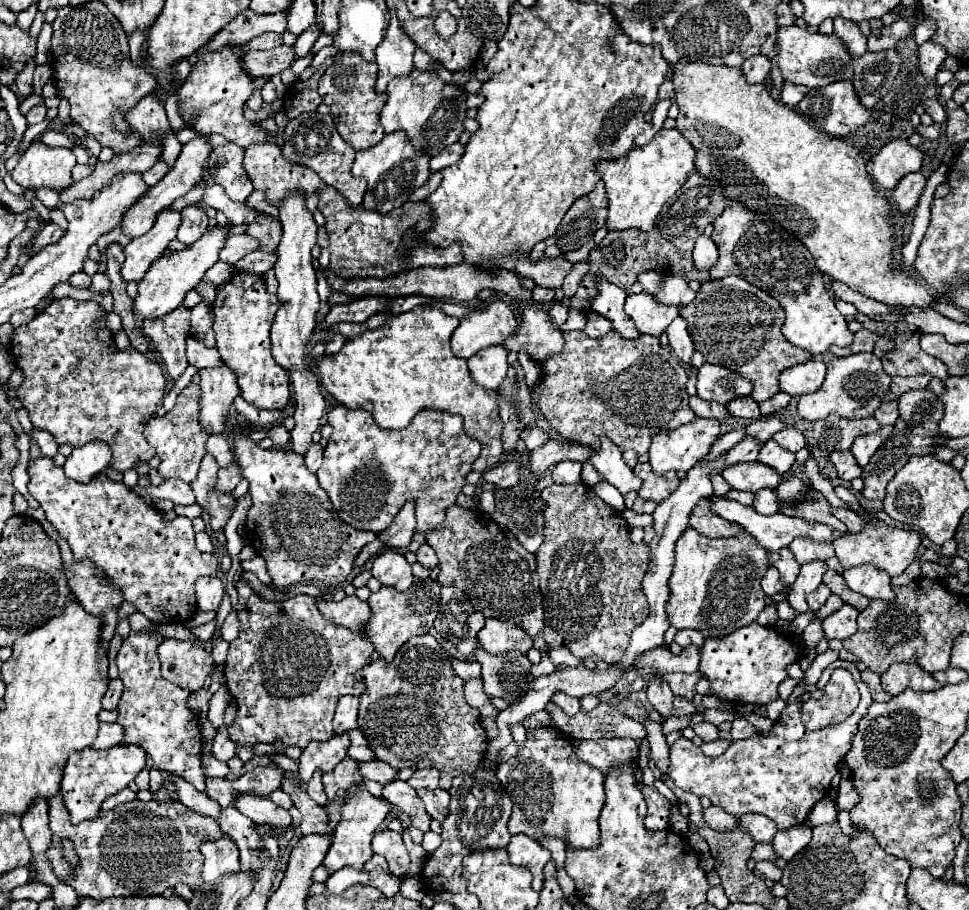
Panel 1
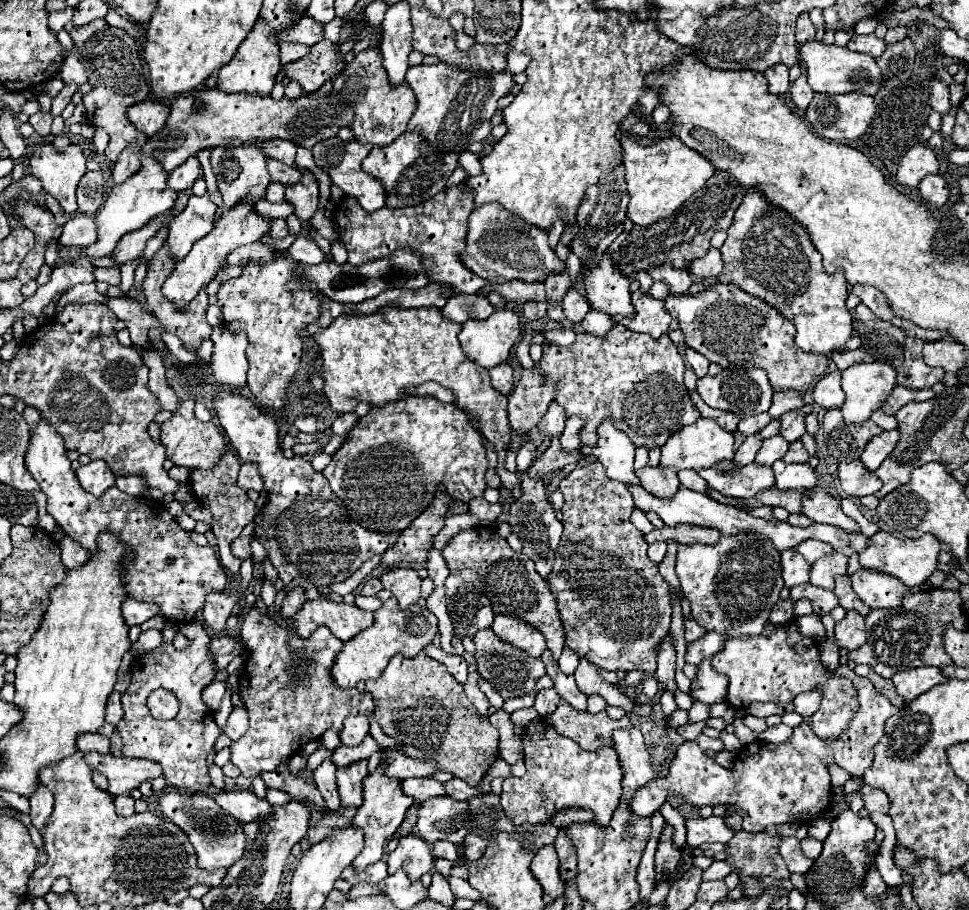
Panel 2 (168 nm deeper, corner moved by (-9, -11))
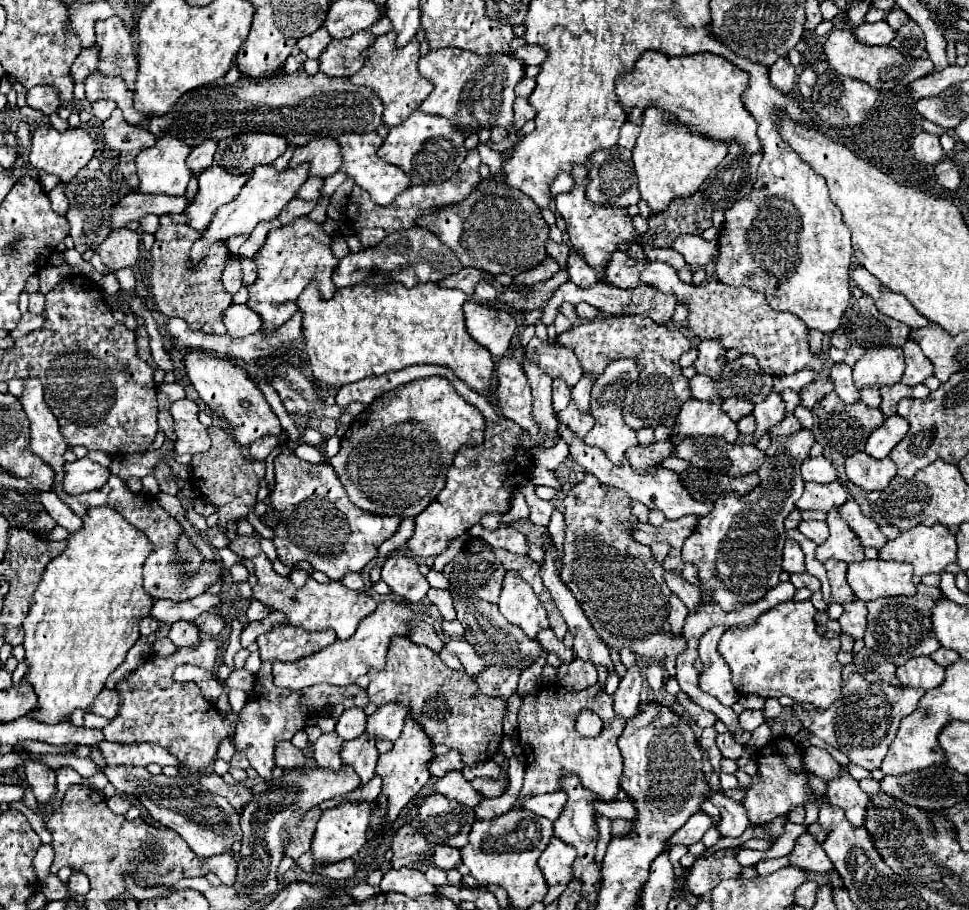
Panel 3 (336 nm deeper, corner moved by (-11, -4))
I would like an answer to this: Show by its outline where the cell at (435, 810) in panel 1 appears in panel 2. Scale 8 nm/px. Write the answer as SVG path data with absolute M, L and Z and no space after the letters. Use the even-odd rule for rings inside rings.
M449 796L427 800L419 806L417 818L421 838L429 844L435 844L439 840L461 844L465 840L465 812L467 804L451 800Z

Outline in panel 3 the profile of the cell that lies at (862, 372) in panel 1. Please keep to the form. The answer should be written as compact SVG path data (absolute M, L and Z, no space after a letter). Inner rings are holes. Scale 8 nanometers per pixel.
M869 349L853 367L853 381L859 391L865 387L891 387L905 371L901 349Z

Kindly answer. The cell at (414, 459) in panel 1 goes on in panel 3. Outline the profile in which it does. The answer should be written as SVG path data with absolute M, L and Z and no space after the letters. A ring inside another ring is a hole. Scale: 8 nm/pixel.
M425 377L401 385L377 397L363 413L353 417L349 429L341 437L341 449L329 459L347 497L359 509L373 515L397 515L415 519L443 489L445 473L457 451L465 445L481 445L485 431L483 415L469 405L445 377Z

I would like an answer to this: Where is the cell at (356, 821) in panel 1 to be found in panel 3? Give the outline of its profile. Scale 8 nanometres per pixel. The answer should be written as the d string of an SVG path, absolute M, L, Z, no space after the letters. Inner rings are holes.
M405 721L405 727L399 735L399 739L393 743L393 749L385 755L379 755L377 759L377 769L375 775L381 777L381 795L387 797L387 815L385 815L385 827L391 829L395 823L399 811L419 793L419 789L429 781L427 773L427 761L433 757L431 753L431 741L429 737L415 725L415 721Z

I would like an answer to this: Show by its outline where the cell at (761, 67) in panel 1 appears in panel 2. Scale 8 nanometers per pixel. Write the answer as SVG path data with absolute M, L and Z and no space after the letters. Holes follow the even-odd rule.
M777 64L765 70L765 78L769 82L769 92L773 94L785 94L789 90L789 68L785 64Z

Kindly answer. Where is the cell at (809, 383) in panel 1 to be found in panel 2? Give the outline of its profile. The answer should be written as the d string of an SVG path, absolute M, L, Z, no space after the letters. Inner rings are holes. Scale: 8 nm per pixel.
M839 370L825 374L815 384L813 400L815 400L815 404L819 404L827 410L829 408L839 408L841 402L845 402L845 396L843 396L843 390L841 390L841 372Z

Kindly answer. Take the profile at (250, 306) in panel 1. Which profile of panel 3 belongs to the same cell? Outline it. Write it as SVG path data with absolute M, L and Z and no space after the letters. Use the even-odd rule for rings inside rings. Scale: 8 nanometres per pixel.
M299 217L289 225L269 231L265 245L253 257L257 265L257 279L255 283L247 285L249 289L247 305L261 317L263 321L261 333L271 335L297 313L297 297L311 281L317 283L317 289L323 299L333 297L337 289L331 283L331 269L335 269L337 259L331 255L329 243L331 237L323 233L321 225L309 221L307 217Z

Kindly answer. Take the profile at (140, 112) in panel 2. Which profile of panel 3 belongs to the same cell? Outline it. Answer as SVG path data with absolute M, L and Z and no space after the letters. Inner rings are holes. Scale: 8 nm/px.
M95 71L85 81L85 97L87 101L99 101L99 99L113 99L121 109L125 121L131 125L139 125L146 119L134 106L134 91L128 90L121 77L105 77L99 71Z

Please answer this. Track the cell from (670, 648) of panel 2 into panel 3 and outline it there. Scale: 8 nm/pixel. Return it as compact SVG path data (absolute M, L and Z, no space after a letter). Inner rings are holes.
M671 597L671 615L669 615L669 623L671 623L671 633L675 637L679 637L679 633L683 631L683 623L687 617L687 609L683 609L683 603L677 597Z

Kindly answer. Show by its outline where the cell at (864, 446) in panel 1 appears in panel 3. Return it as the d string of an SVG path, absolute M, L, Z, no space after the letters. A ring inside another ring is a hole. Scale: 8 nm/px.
M899 415L887 417L885 423L869 435L865 453L875 459L885 459L889 451L907 435L907 431L909 431L909 423L903 417Z

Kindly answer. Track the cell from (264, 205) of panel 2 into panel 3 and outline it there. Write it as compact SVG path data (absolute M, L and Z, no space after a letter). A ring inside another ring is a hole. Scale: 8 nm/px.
M309 177L309 179L299 187L297 199L303 199L303 201L317 201L319 195L321 195L321 187L323 187L323 181L319 181L319 177L317 177L317 179Z

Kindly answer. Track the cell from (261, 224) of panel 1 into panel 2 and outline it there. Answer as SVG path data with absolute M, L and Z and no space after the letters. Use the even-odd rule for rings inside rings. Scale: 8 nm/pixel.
M277 218L271 222L271 232L269 232L271 238L285 238L287 234L289 234L289 230L287 230L287 222L283 218Z

